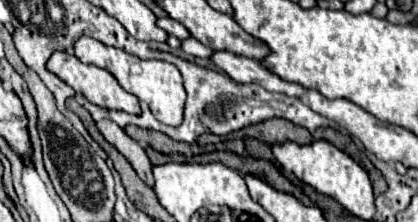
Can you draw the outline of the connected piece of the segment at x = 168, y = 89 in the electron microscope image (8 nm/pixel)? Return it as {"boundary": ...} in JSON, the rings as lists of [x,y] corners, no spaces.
{"boundary":[[[83,36],[81,40],[75,42],[75,56],[85,64],[93,64],[93,66],[99,66],[99,68],[105,68],[107,72],[111,72],[117,78],[117,82],[127,92],[131,92],[141,102],[145,102],[149,106],[149,110],[153,112],[153,116],[157,116],[157,120],[161,120],[163,124],[179,126],[183,122],[185,88],[183,88],[181,72],[173,64],[169,64],[165,60],[141,60],[119,48],[105,46],[99,40],[93,40],[89,36]]]}

